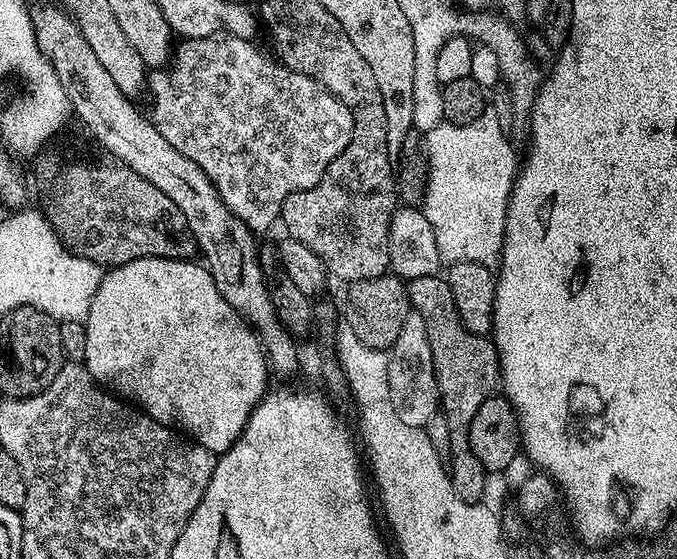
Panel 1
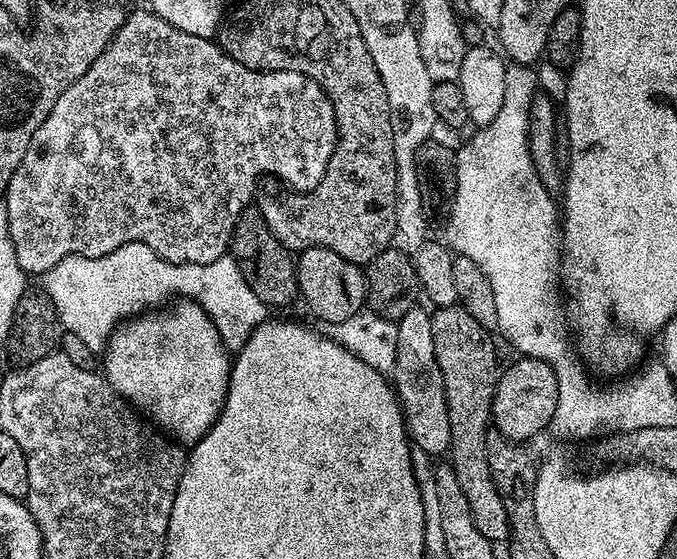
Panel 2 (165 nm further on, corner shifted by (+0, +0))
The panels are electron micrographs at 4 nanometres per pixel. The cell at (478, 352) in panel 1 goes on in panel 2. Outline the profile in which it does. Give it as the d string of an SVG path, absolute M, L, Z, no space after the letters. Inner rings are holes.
M459 303L448 304L444 308L436 308L431 313L430 330L434 330L434 358L438 358L438 366L442 370L442 382L446 390L446 406L450 410L450 467L458 478L458 486L462 486L462 494L466 494L466 502L470 502L470 514L474 514L474 526L486 534L493 542L507 541L508 514L502 504L502 494L498 494L498 486L490 474L490 458L486 450L486 438L492 424L492 399L498 379L496 368L496 344L492 341L493 333L474 318Z

